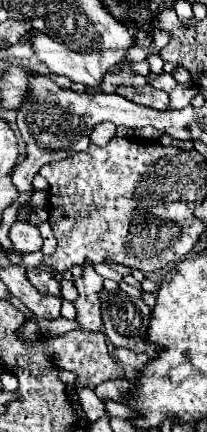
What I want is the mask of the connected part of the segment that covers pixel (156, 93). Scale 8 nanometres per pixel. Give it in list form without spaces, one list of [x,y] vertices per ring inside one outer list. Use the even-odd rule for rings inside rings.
[[[120,86],[120,96],[126,98],[126,100],[132,100],[136,104],[142,104],[142,106],[149,106],[158,110],[166,110],[169,106],[168,94],[152,88],[152,86],[140,86],[140,88]]]

